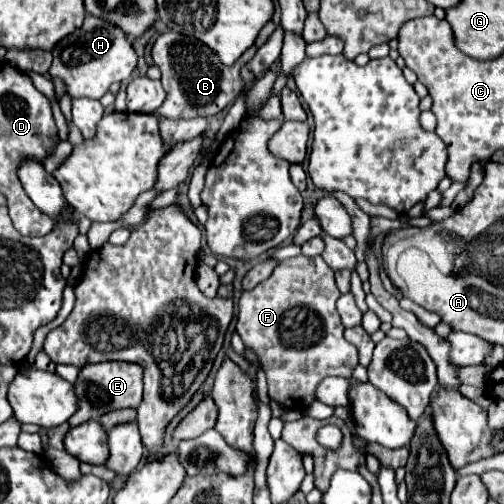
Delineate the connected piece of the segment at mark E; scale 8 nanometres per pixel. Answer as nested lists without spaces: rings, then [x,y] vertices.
[[[104,361],[104,363],[90,363],[80,369],[78,381],[74,383],[80,399],[78,413],[68,421],[70,427],[86,423],[90,419],[100,419],[104,413],[114,409],[136,409],[142,401],[142,365],[126,363],[126,361]]]

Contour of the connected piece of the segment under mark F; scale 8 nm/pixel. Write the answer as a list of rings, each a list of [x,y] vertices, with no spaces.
[[[298,255],[294,259],[278,263],[266,281],[256,285],[252,291],[244,291],[238,301],[236,331],[240,333],[244,345],[254,349],[260,357],[268,377],[270,397],[282,403],[286,409],[304,411],[316,399],[316,387],[324,377],[350,377],[354,367],[358,365],[358,351],[344,339],[344,325],[336,311],[338,297],[340,291],[334,283],[334,271],[324,263],[324,259]]]

